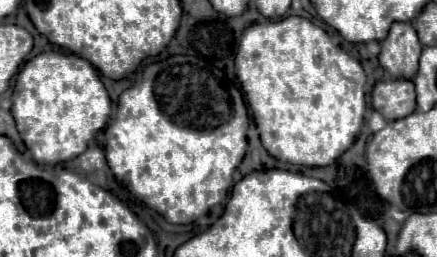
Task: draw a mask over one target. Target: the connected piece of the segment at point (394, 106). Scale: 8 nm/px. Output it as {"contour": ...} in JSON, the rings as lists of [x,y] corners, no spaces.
{"contour":[[[412,80],[378,82],[372,90],[372,108],[378,110],[388,122],[404,118],[416,110],[416,92]]]}

